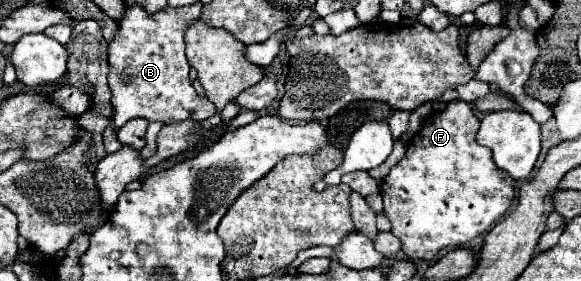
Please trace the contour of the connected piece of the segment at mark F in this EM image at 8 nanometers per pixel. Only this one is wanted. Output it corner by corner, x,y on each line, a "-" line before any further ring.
450,101
442,111
432,111
420,125
418,133
406,145
406,157
402,157
390,173
382,179
382,215
388,217
392,233
402,241
402,251
410,259
434,259
444,247
460,247
486,233
512,205
514,181
498,169
492,161
492,151
476,143
478,117
470,103

